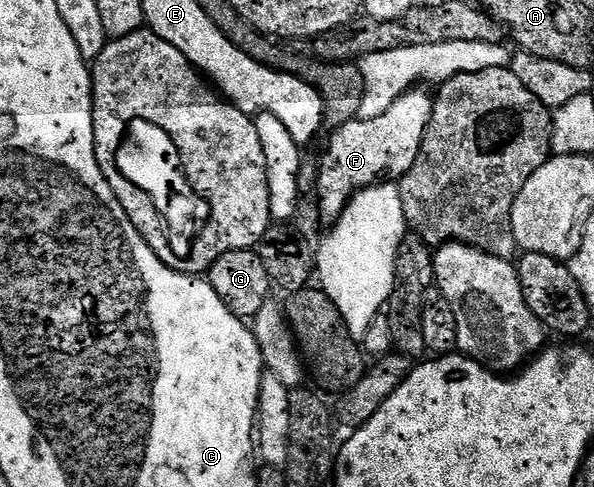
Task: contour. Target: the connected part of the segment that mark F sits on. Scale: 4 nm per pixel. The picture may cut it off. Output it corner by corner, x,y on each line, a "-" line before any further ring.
426,89
405,91
380,117
353,119
335,130
338,132
331,137
318,171
318,211
324,218
337,221
350,204
350,198
362,188
393,183
404,178
408,169
416,165
434,108
434,95
418,90

